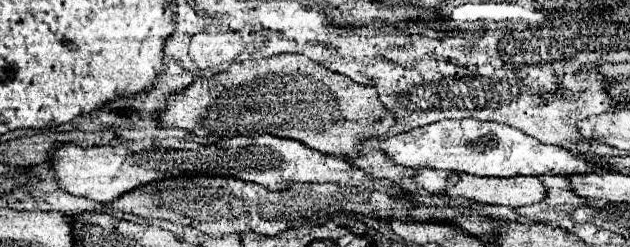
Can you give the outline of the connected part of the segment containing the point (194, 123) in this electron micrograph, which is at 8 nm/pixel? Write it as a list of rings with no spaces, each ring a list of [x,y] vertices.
[[[273,55],[267,59],[235,63],[227,71],[217,73],[213,77],[199,77],[181,93],[167,95],[167,105],[153,119],[161,127],[185,129],[199,137],[269,133],[275,137],[299,141],[311,149],[337,157],[355,155],[357,143],[371,137],[383,137],[391,129],[391,125],[395,125],[395,117],[391,117],[391,113],[379,103],[375,87],[359,85],[347,79],[345,75],[333,73],[319,63],[313,63],[305,55]]]

